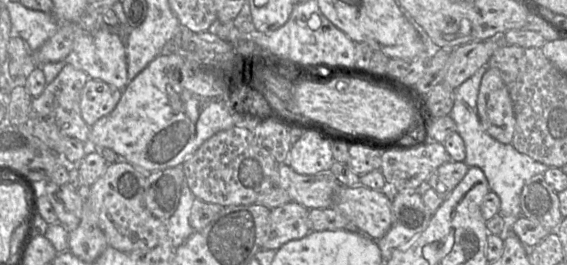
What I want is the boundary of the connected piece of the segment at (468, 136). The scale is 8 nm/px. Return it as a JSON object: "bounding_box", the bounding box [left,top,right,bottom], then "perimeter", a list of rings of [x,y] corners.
{"bounding_box":[449,63,549,228],"perimeter":[[[488,63],[483,65],[455,89],[454,105],[449,116],[456,123],[457,132],[464,141],[465,163],[469,167],[479,167],[484,172],[490,190],[495,192],[501,200],[499,214],[511,228],[511,225],[521,216],[520,195],[523,186],[531,177],[543,174],[549,167],[520,153],[512,144],[503,144],[497,141],[481,125],[477,112],[477,97],[481,79],[488,68]]]}

